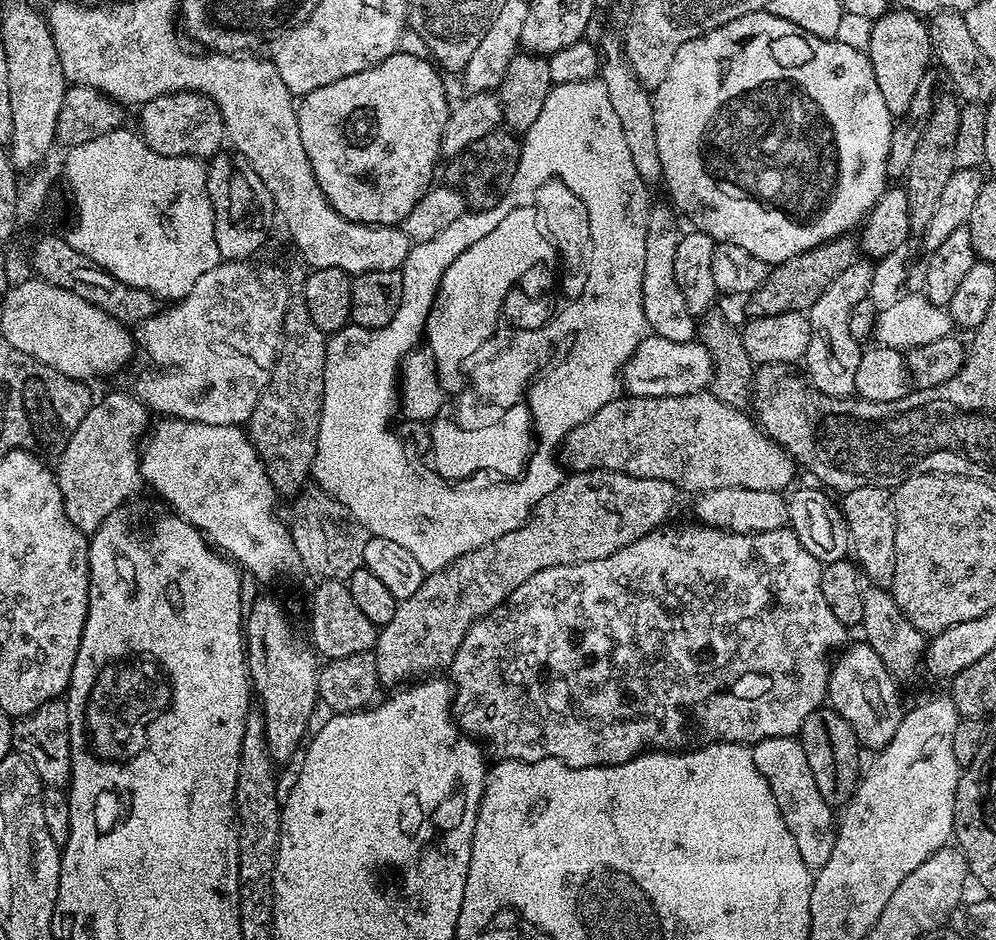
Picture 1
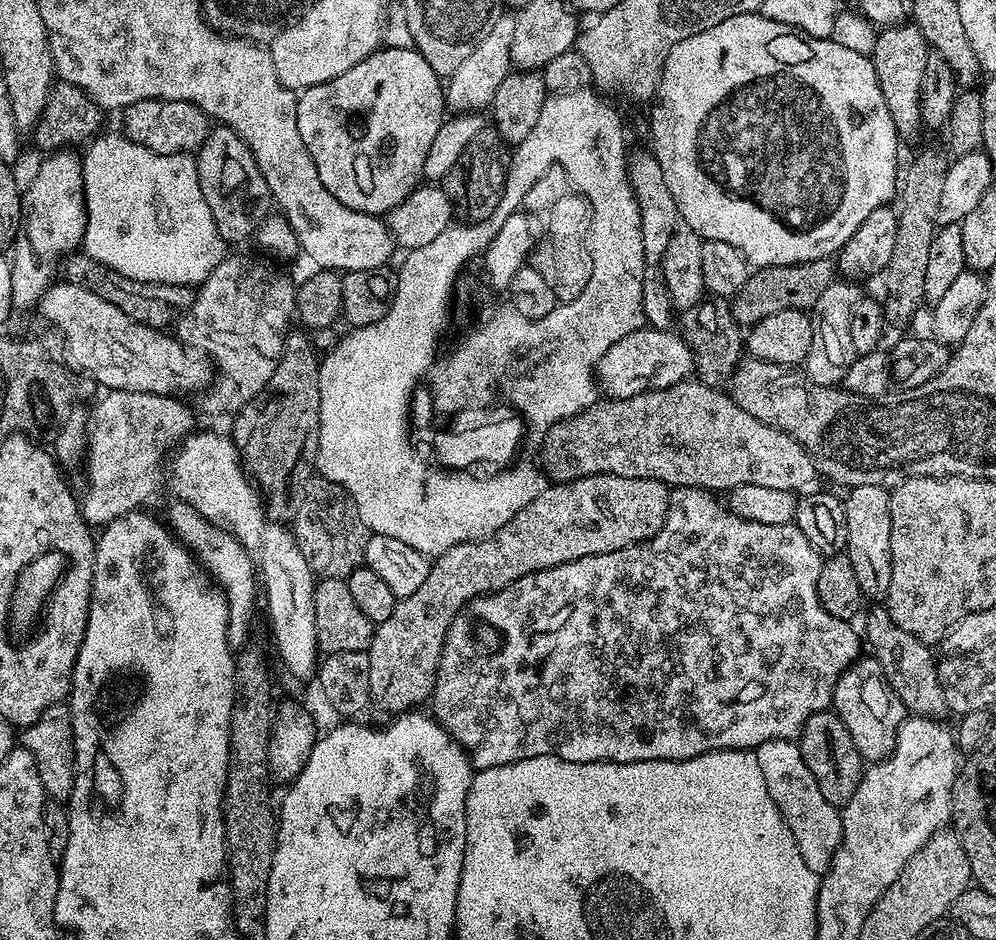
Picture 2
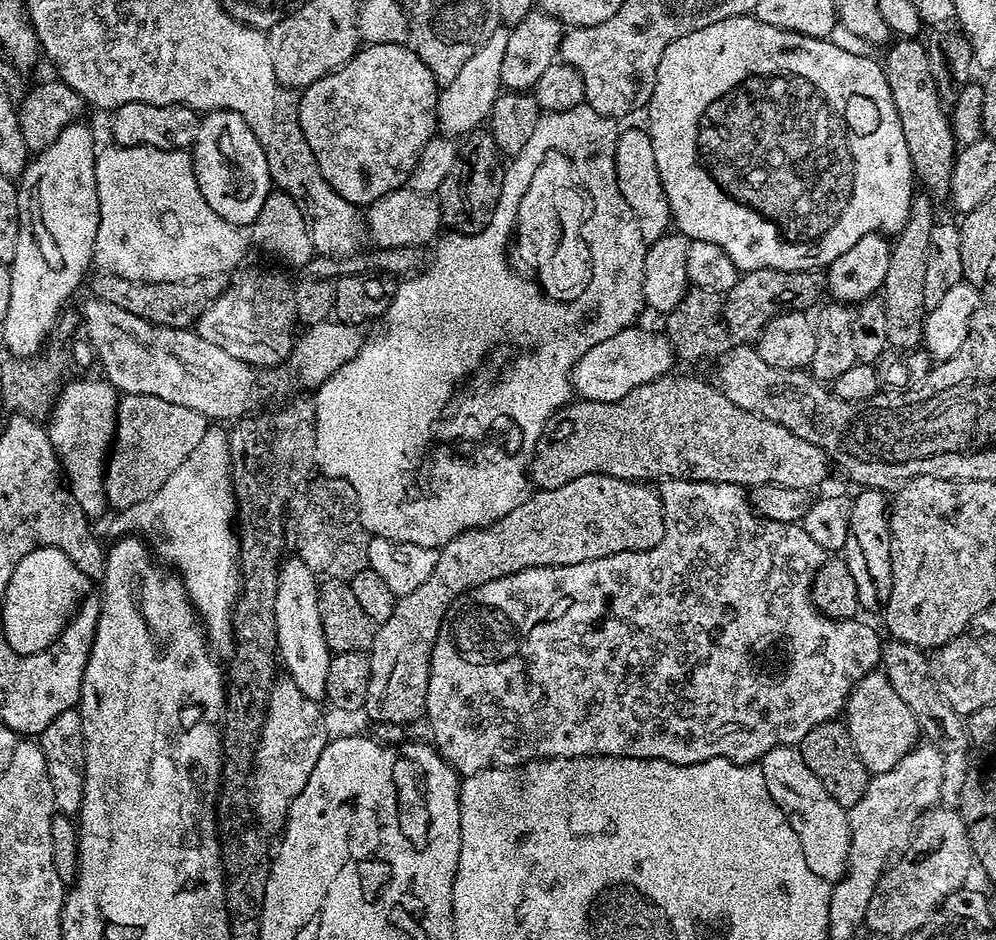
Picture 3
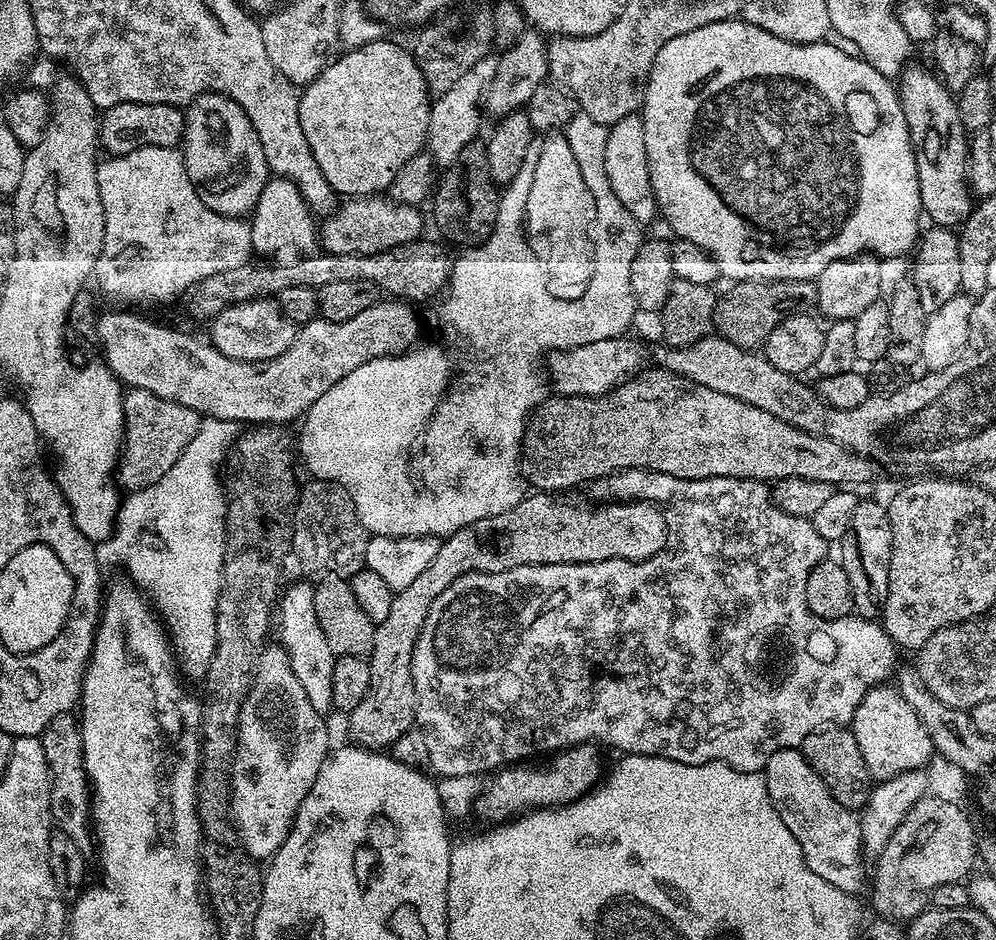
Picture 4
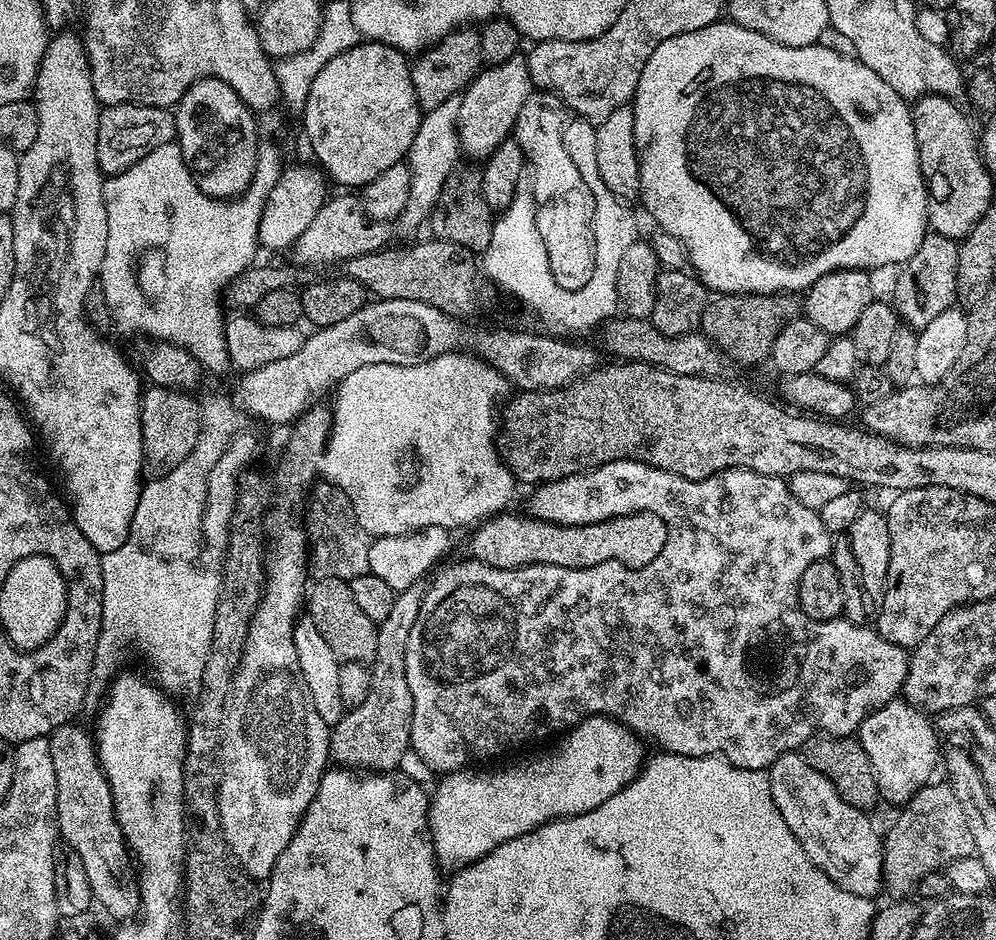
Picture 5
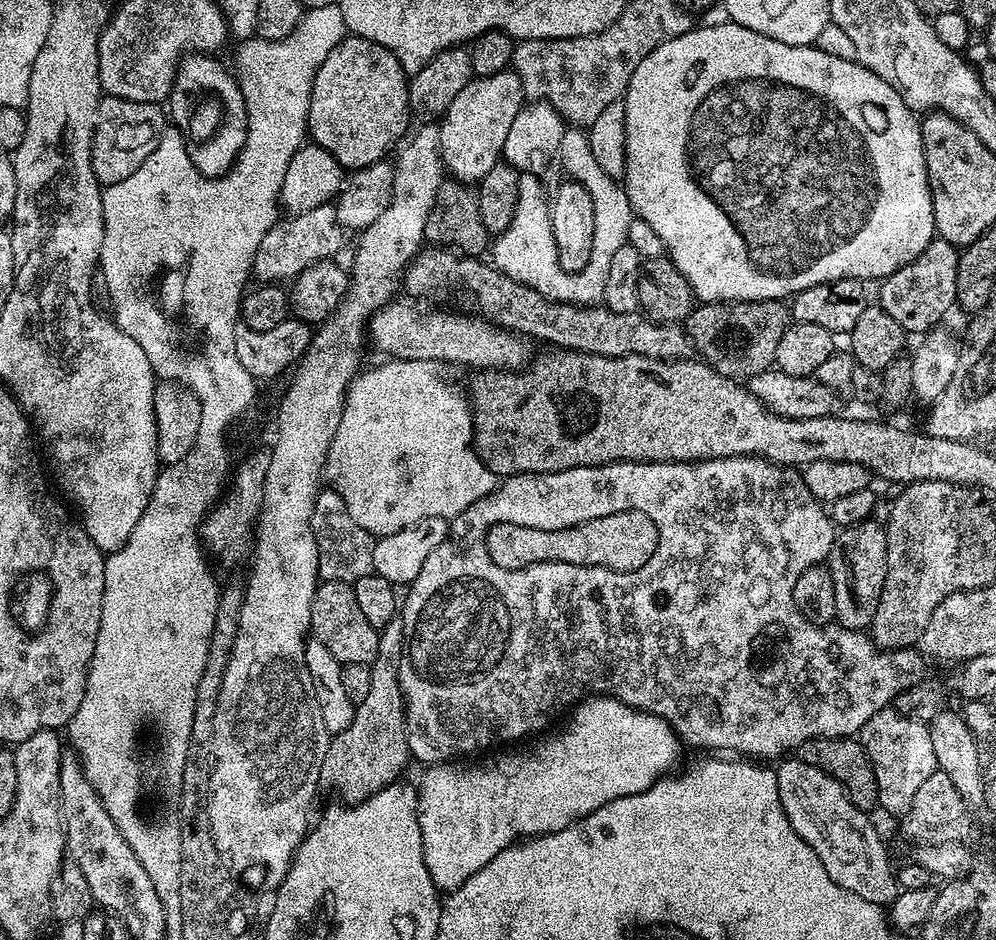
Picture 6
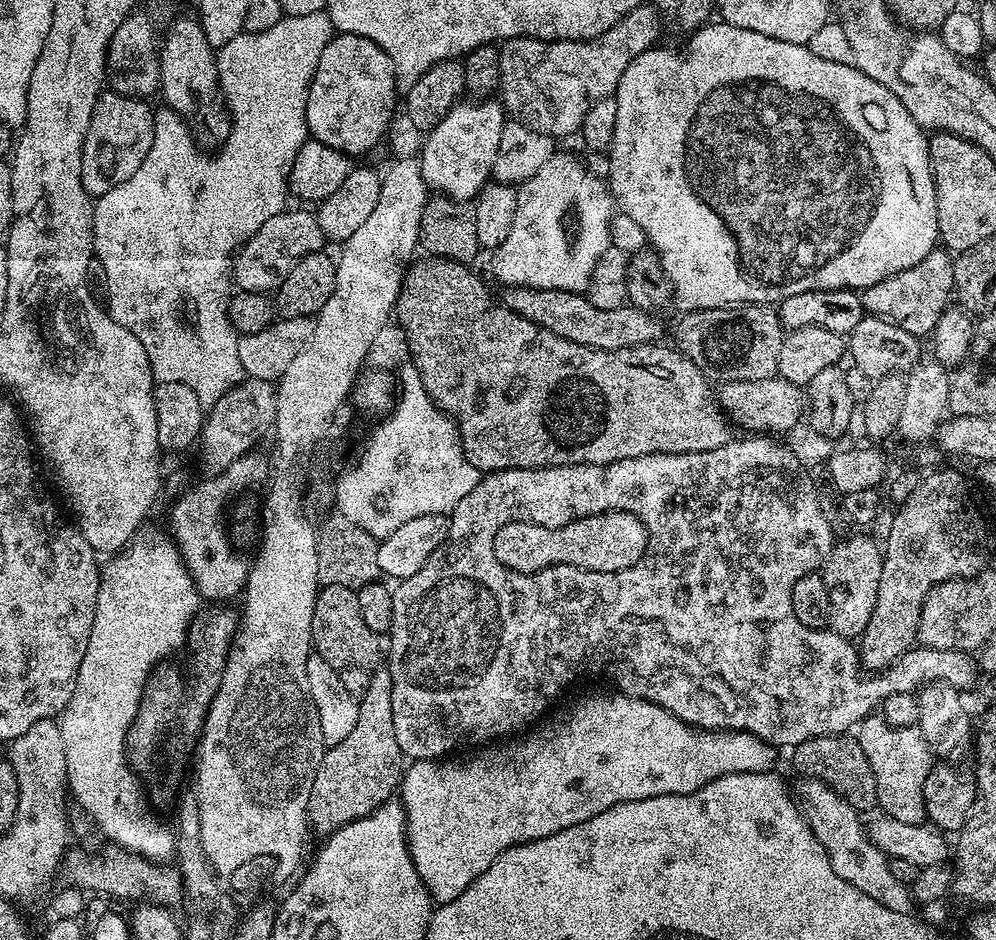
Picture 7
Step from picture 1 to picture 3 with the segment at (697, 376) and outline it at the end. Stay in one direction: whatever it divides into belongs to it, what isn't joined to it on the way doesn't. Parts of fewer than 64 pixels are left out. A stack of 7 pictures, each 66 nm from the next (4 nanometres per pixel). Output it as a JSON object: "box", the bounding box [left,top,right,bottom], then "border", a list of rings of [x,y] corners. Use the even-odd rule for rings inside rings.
{"box":[570,327,674,402],"border":[[[640,327],[624,328],[620,333],[614,334],[614,338],[606,338],[606,342],[590,346],[590,350],[586,350],[582,358],[578,358],[578,362],[572,367],[570,384],[574,390],[576,387],[575,395],[579,399],[618,402],[626,398],[630,390],[646,386],[673,371],[674,353],[667,335]]]}

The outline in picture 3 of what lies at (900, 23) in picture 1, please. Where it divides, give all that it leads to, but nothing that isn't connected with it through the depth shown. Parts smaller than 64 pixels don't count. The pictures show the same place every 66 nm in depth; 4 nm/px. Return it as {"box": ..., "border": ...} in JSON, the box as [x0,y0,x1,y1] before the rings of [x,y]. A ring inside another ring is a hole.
{"box":[883,38,958,197],"border":[[[914,38],[893,41],[883,57],[884,74],[902,122],[902,134],[906,134],[906,150],[910,150],[910,162],[917,181],[924,183],[923,191],[929,197],[947,197],[951,190],[951,172],[955,164],[958,145],[952,133],[952,122],[936,88],[929,51]]]}

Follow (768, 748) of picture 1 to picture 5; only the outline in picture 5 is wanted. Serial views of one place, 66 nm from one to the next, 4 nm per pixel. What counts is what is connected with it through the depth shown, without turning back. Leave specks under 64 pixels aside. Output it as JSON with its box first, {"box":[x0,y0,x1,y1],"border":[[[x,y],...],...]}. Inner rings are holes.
{"box":[767,751,885,898],"border":[[[799,751],[781,752],[771,768],[767,769],[768,781],[774,802],[790,830],[798,838],[798,842],[806,850],[806,854],[839,888],[850,890],[850,894],[858,894],[869,898],[876,898],[885,887],[883,876],[883,848],[882,836],[876,833],[872,825],[872,816],[860,808],[850,806],[850,802],[843,800],[834,790],[834,786],[810,762],[806,762]]]}

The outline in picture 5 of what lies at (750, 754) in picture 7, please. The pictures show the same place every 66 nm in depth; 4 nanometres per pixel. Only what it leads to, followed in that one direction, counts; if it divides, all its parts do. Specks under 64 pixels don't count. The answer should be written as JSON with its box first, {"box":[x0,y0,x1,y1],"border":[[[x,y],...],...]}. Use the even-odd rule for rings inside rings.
{"box":[428,716,646,870],"border":[[[587,716],[581,724],[577,724],[575,728],[570,728],[563,733],[556,742],[557,744],[553,748],[548,748],[545,752],[538,753],[536,760],[522,765],[521,768],[500,768],[497,772],[472,772],[476,770],[445,772],[437,779],[440,781],[436,784],[436,793],[434,791],[431,793],[428,806],[428,833],[432,835],[432,845],[436,851],[436,862],[441,869],[457,868],[456,870],[463,870],[471,866],[478,858],[490,854],[490,850],[496,849],[500,844],[510,842],[527,832],[533,832],[538,826],[549,824],[552,820],[565,820],[567,816],[586,814],[590,810],[594,810],[594,806],[602,806],[602,802],[606,802],[606,798],[614,798],[614,794],[618,794],[620,788],[624,788],[631,782],[646,763],[646,755],[644,756],[645,741],[637,736],[636,733],[631,732],[628,725],[621,724],[619,720],[613,720],[610,716]]]}

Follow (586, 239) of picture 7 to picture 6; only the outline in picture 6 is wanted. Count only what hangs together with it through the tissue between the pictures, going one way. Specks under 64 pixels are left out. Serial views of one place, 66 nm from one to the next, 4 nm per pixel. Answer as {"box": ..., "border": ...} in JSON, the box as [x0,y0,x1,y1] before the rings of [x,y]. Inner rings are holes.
{"box":[493,128,634,306],"border":[[[577,128],[565,129],[560,147],[562,168],[584,189],[594,202],[594,233],[591,248],[579,272],[570,272],[560,261],[559,248],[553,236],[550,202],[544,198],[540,178],[525,175],[520,178],[519,198],[510,226],[493,241],[496,267],[512,281],[522,282],[538,290],[548,300],[577,306],[592,306],[604,296],[607,275],[615,251],[627,243],[629,222],[634,213],[623,187],[609,177],[594,159],[587,135]]]}

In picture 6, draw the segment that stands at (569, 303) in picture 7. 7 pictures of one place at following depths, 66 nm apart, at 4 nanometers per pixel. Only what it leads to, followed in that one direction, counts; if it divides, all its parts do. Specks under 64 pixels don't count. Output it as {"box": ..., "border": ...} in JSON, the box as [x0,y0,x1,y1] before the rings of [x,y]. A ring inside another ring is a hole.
{"box":[403,247,693,361],"border":[[[425,247],[405,268],[403,291],[412,296],[436,296],[448,287],[461,288],[472,295],[484,319],[525,338],[546,340],[548,345],[560,350],[589,352],[592,356],[645,356],[666,361],[679,360],[693,351],[692,341],[680,324],[658,324],[640,310],[614,314],[614,310],[603,306],[577,306],[548,300],[538,290],[512,281],[491,263],[480,262],[451,247]]]}

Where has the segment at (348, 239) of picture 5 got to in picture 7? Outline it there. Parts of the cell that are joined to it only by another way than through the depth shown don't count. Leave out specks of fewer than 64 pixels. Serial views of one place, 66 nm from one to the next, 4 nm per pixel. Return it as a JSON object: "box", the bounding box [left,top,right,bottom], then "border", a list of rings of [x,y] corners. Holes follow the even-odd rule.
{"box":[234,212,326,293],"border":[[[279,212],[270,222],[266,222],[259,232],[240,249],[234,260],[234,284],[246,292],[271,293],[279,289],[281,282],[294,270],[294,266],[306,254],[321,251],[326,237],[316,221],[315,215],[308,212]]]}

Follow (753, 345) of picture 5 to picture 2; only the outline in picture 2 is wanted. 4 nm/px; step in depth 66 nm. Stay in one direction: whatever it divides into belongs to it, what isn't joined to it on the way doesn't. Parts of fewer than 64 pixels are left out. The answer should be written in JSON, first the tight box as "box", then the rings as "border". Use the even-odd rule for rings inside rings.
{"box":[731,259,834,326],"border":[[[831,259],[811,260],[801,264],[787,264],[773,268],[756,268],[749,275],[747,282],[731,297],[732,317],[741,326],[751,326],[762,322],[769,314],[778,314],[778,310],[799,308],[810,310],[818,298],[822,298],[822,290],[834,283],[834,264]]]}

